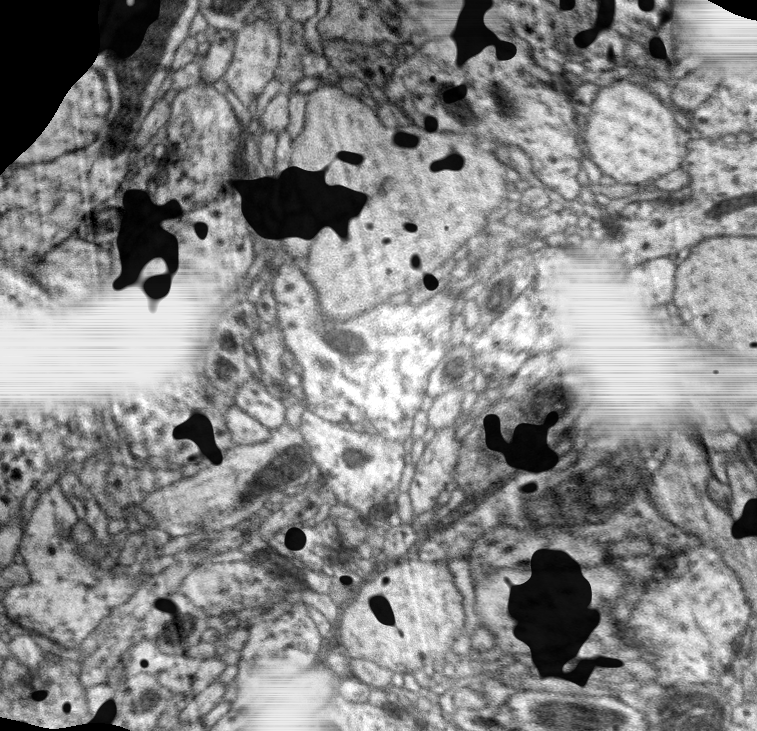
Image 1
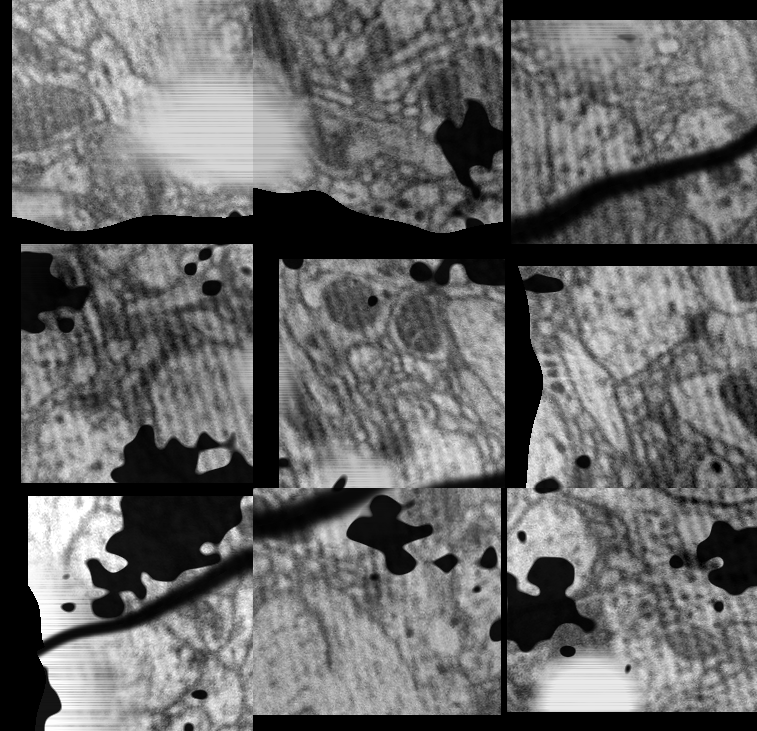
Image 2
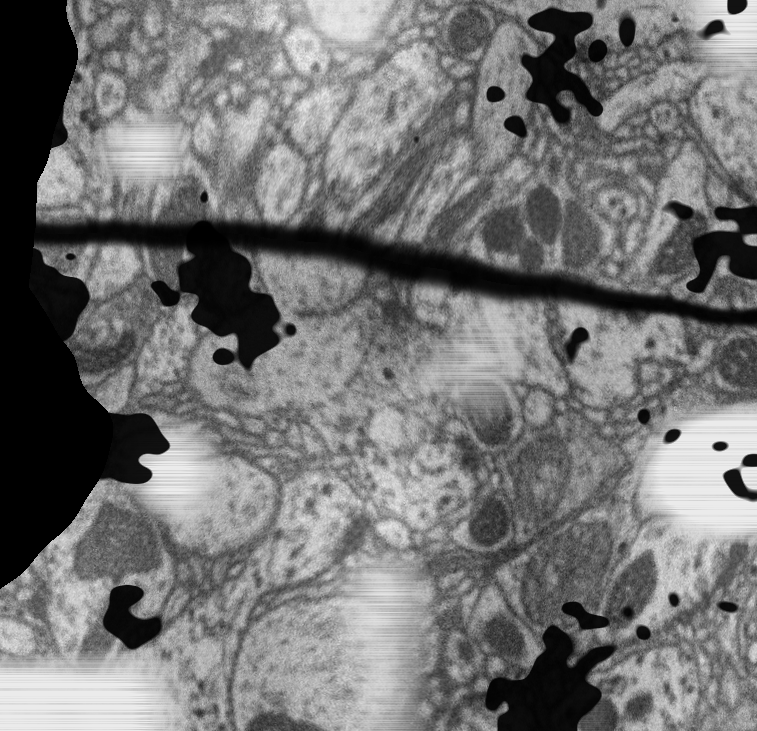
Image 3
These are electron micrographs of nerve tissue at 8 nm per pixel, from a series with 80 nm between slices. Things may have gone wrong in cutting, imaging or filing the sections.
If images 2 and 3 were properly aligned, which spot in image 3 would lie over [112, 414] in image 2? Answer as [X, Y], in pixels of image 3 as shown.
[333, 553]

